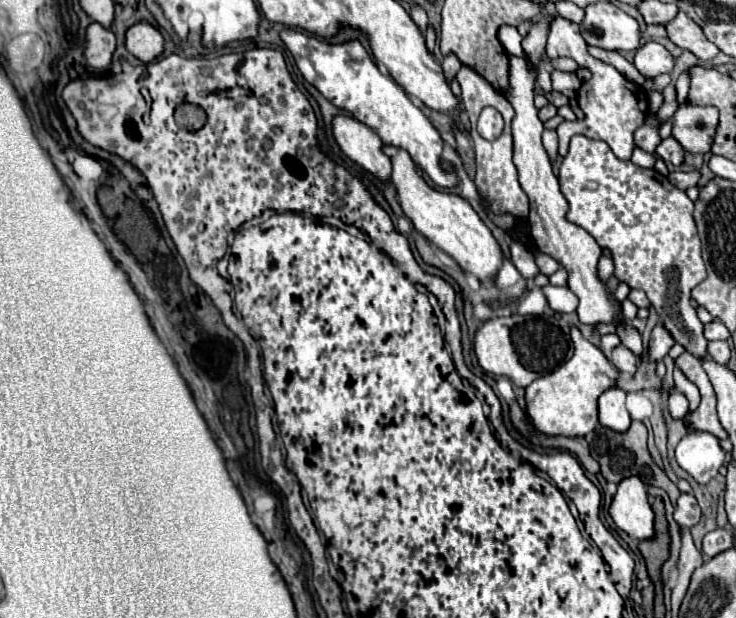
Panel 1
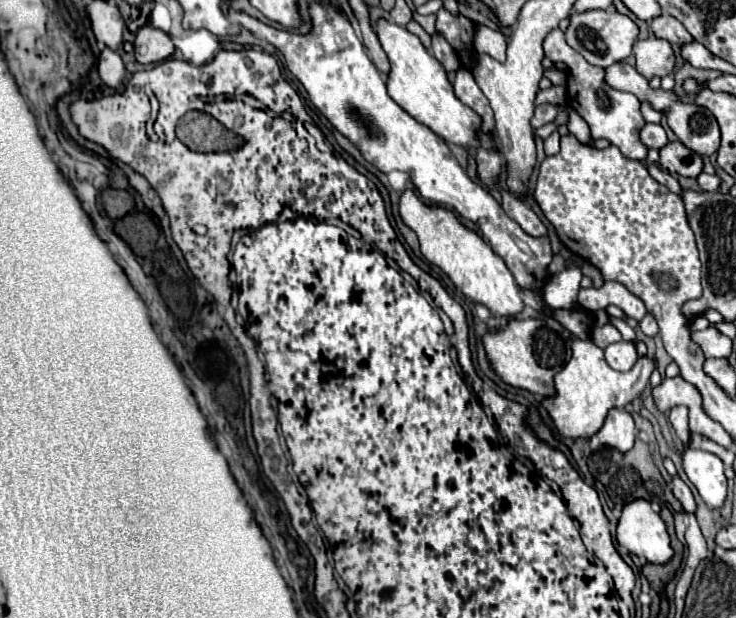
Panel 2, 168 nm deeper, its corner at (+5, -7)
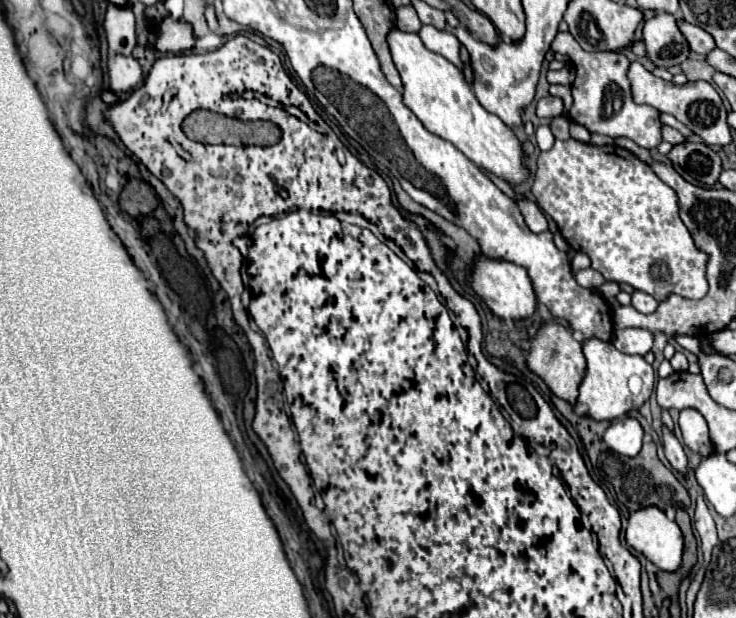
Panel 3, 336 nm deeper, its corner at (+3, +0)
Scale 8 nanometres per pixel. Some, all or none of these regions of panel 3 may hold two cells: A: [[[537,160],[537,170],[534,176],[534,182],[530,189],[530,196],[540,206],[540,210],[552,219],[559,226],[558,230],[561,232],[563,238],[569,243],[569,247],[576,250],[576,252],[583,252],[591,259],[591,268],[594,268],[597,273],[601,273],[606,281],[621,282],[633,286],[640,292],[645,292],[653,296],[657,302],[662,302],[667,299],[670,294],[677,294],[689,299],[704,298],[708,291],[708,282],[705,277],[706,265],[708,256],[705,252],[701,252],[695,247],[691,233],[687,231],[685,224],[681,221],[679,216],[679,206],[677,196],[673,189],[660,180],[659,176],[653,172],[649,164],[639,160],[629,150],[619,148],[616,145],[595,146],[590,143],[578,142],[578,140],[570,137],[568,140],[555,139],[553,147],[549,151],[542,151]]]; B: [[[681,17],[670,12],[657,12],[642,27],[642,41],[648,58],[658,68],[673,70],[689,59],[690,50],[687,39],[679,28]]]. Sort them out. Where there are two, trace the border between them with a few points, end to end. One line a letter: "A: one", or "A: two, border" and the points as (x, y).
A: one
B: one

